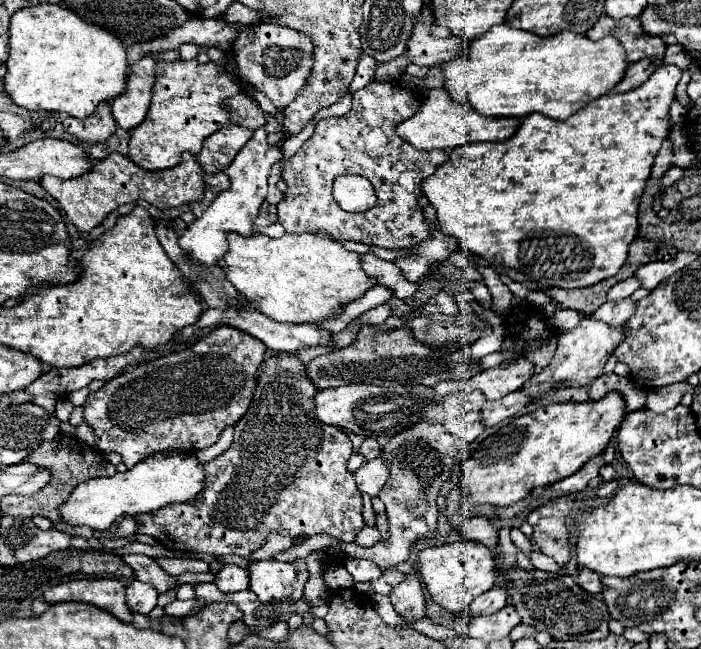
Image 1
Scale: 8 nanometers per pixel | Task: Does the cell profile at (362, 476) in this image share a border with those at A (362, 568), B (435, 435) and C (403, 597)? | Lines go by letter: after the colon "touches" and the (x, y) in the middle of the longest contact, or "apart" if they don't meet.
A: apart
B: touches (387, 475)
C: apart

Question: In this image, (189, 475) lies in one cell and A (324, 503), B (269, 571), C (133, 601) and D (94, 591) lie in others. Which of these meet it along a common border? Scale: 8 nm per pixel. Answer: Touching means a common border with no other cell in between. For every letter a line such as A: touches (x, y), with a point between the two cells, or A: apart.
A: touches (185, 501)
B: apart
C: apart
D: apart

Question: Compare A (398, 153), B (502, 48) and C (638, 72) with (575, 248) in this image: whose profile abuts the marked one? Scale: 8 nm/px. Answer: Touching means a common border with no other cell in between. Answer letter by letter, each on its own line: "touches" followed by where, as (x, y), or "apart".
A: touches (433, 173)
B: touches (568, 116)
C: touches (635, 87)

